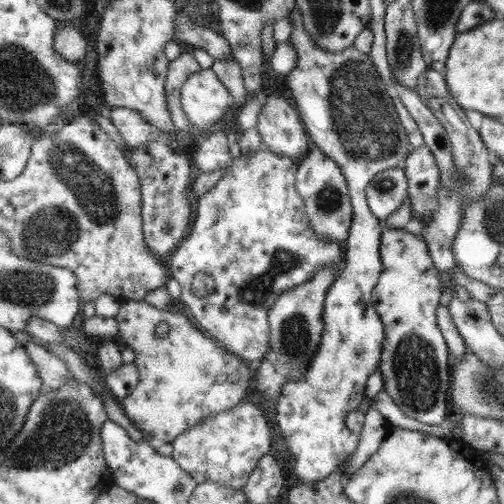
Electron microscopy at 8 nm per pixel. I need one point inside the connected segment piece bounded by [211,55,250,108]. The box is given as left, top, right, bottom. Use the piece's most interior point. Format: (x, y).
(228, 70)

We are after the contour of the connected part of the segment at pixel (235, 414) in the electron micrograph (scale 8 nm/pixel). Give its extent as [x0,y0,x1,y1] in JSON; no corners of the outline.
[171,396,272,490]

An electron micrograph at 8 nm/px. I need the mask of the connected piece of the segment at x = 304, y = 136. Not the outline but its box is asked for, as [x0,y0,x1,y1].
[256,95,309,164]

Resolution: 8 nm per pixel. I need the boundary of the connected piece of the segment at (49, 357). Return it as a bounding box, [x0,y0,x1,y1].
[26,341,71,391]

